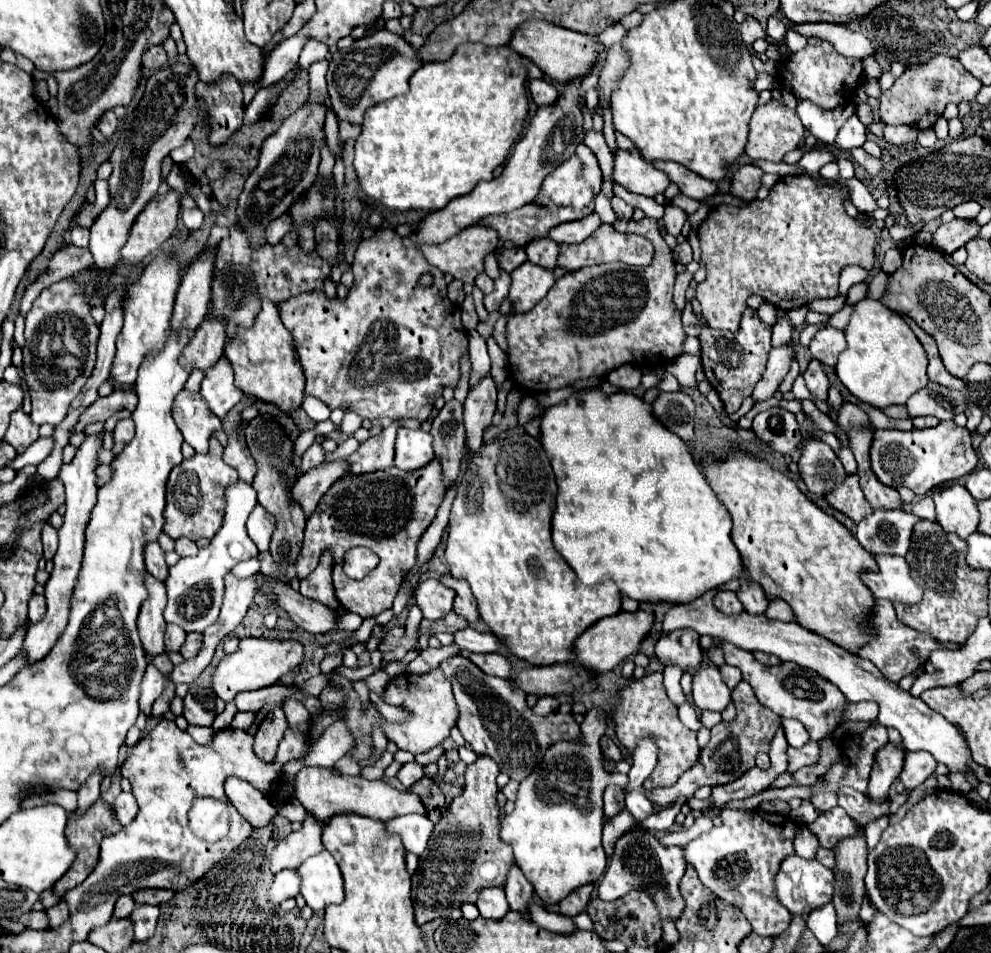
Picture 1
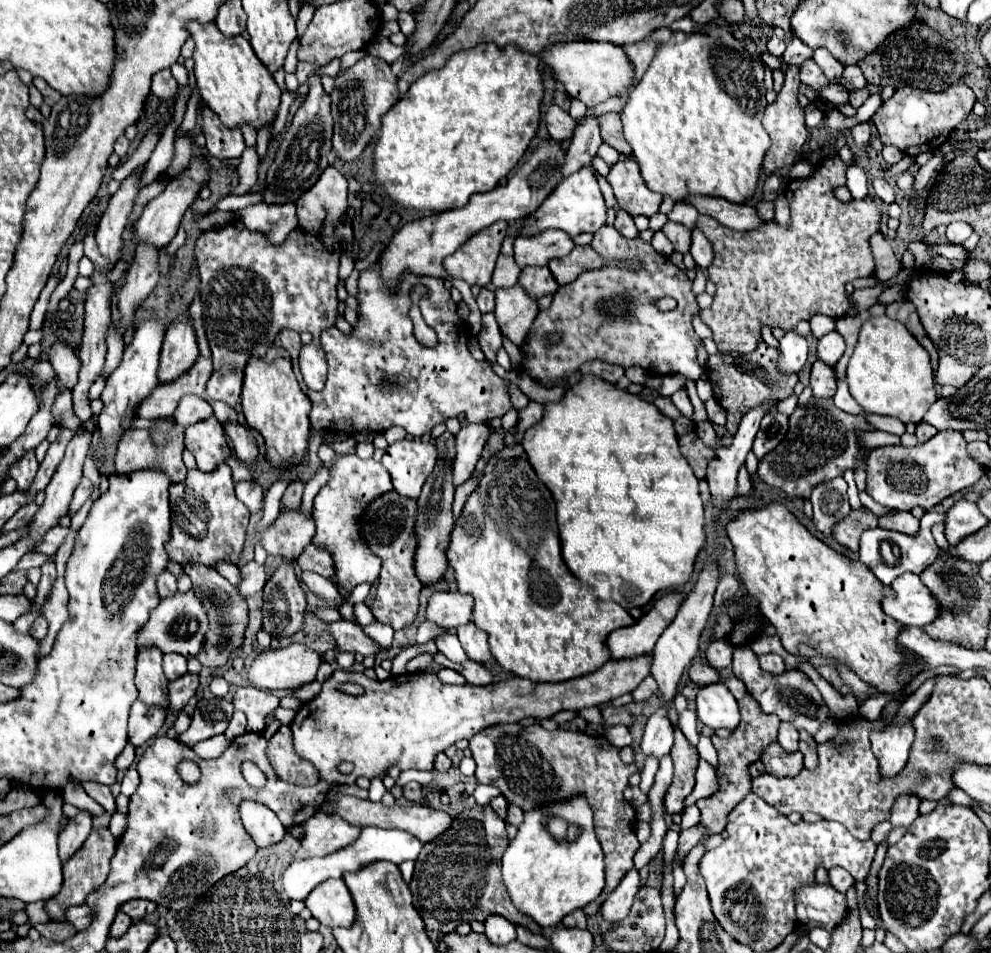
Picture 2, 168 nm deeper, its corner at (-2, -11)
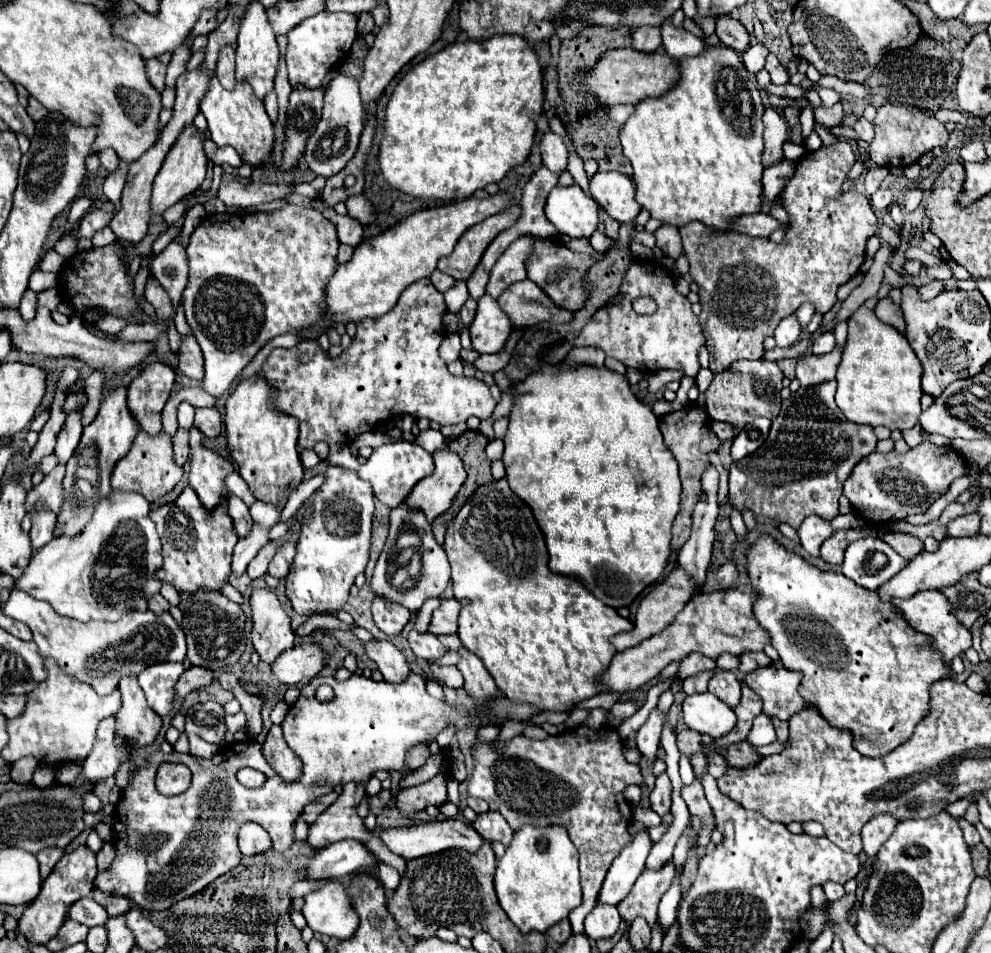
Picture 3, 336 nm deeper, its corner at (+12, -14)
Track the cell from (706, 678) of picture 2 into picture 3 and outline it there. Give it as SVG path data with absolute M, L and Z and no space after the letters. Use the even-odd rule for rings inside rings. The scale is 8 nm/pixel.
M706 670L706 672L700 672L688 680L684 680L684 692L686 694L694 694L694 692L706 692L708 688L708 680L712 678L714 670Z

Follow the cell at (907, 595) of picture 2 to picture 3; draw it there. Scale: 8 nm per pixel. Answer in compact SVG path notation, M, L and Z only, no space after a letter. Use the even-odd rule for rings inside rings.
M920 592L916 596L912 596L910 600L892 600L892 604L904 614L904 618L910 622L910 626L926 636L930 636L934 640L934 646L944 654L944 658L950 662L954 656L964 654L970 646L972 646L972 636L970 630L964 630L964 626L960 624L960 620L954 614L952 604L948 602L948 598L942 592Z

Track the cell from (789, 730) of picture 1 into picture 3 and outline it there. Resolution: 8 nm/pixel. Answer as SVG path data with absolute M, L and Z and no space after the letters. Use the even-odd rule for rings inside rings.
M766 714L756 716L754 726L752 726L752 730L750 730L750 734L748 734L746 740L752 742L752 746L766 746L766 744L772 744L772 742L776 740L772 720L770 720Z

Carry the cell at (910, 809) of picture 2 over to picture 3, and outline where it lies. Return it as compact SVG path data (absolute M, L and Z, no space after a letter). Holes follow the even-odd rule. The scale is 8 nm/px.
M880 814L872 820L868 820L860 832L862 836L862 844L864 844L864 852L874 858L876 852L880 850L880 846L886 842L886 838L894 832L896 828L896 820L888 818L888 814Z

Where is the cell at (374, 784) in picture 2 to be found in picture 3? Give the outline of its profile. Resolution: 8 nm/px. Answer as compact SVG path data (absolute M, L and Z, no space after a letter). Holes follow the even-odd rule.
M340 840L318 852L316 858L298 872L298 876L300 880L332 880L346 876L358 868L370 868L374 862L374 856L364 844L356 840Z

